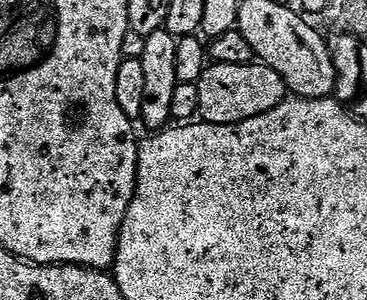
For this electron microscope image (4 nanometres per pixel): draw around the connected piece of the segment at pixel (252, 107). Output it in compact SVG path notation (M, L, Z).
M263 63L250 65L218 65L209 64L205 68L200 80L195 82L198 87L198 103L200 104L199 116L209 125L237 125L246 119L254 119L263 113L269 113L278 107L289 96L288 85L270 66Z

